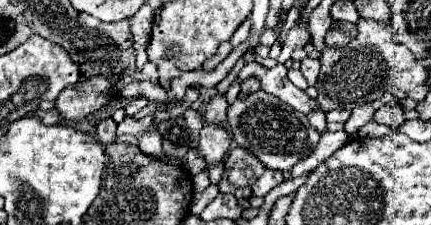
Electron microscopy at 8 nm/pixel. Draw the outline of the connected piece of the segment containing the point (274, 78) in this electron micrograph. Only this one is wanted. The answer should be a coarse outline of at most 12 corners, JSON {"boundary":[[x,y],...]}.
{"boundary":[[257,62],[239,72],[261,80],[261,88],[291,108],[311,114],[319,102],[299,90],[287,68],[263,68]]}

